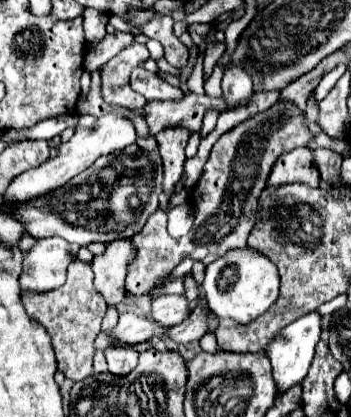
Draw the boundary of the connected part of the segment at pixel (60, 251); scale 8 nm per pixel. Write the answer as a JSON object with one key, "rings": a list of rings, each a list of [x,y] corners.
{"rings":[[[60,237],[40,239],[24,253],[20,289],[32,293],[54,291],[66,281],[66,267],[76,259],[80,245],[70,245]]]}

